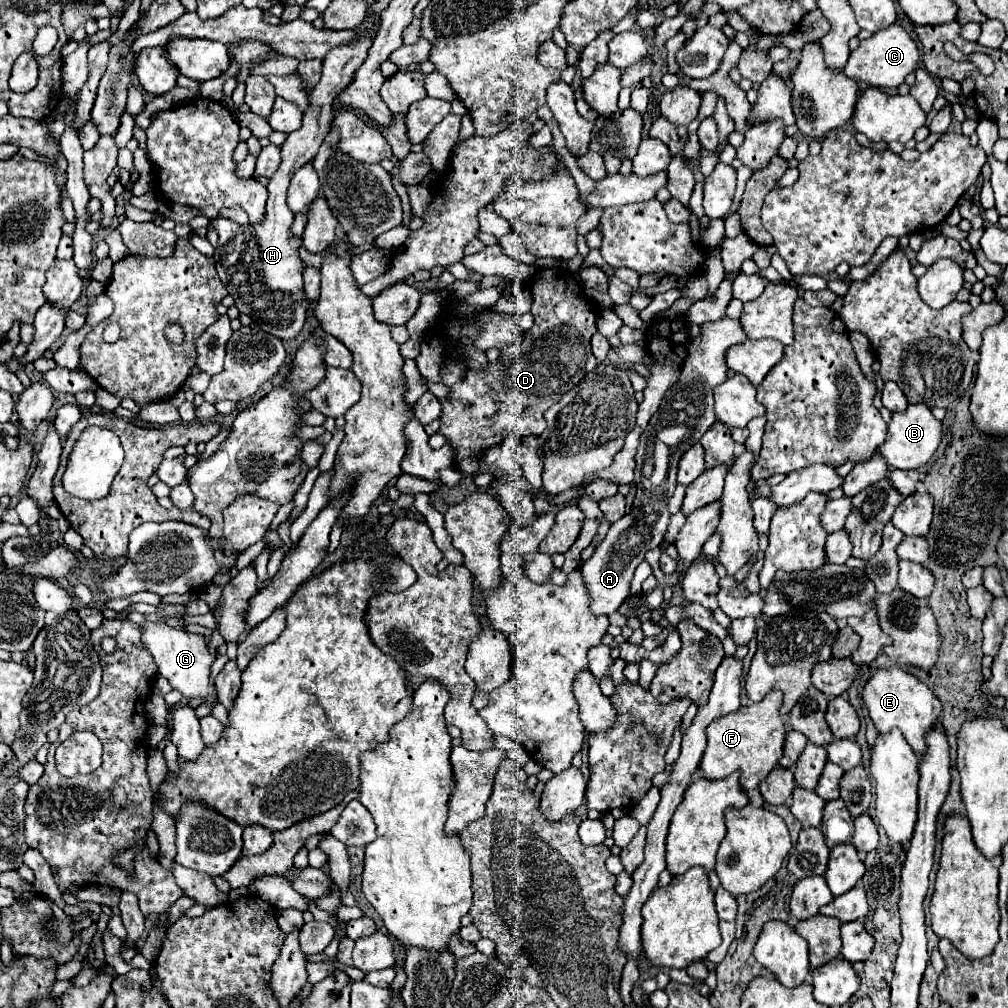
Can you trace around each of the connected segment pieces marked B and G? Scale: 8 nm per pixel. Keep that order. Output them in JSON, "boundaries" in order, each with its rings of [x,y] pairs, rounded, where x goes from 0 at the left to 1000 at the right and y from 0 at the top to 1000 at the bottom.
{"boundaries":[[[[901,402],[897,410],[885,410],[885,418],[881,422],[881,434],[871,443],[875,453],[887,465],[913,465],[917,463],[925,451],[929,449],[935,438],[935,420],[927,416],[921,402]]],[[[147,616],[141,622],[141,636],[151,648],[157,660],[157,668],[161,668],[161,672],[167,674],[171,684],[179,686],[183,691],[198,691],[200,697],[206,699],[208,703],[214,699],[216,695],[214,684],[212,684],[214,680],[208,674],[208,662],[212,658],[212,650],[206,646],[200,630],[190,630],[190,628],[185,628],[183,624],[173,624],[163,618]]]]}

